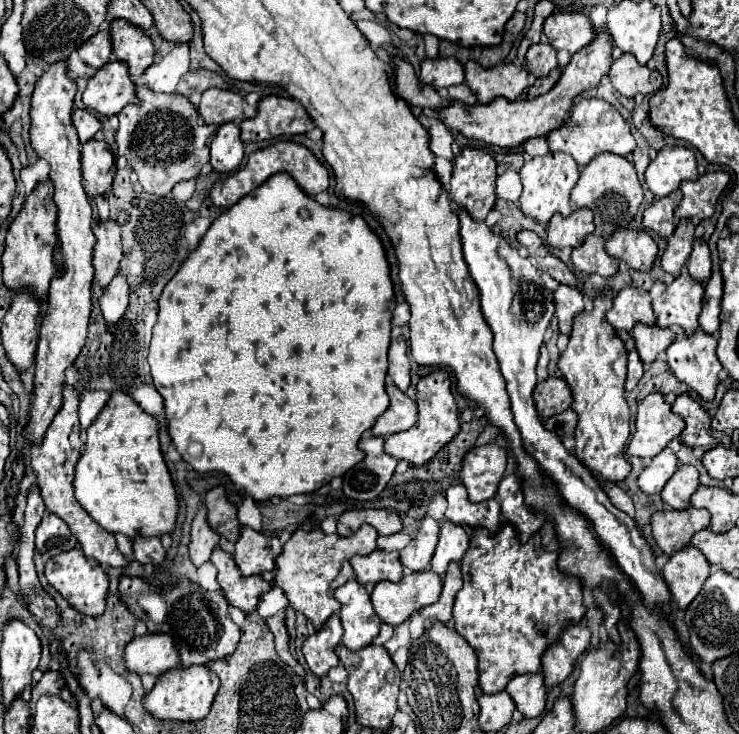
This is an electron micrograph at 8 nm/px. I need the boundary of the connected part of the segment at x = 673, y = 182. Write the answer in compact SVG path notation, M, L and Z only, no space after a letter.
M665 145L645 171L645 183L655 199L677 191L681 181L697 179L695 153L687 147Z

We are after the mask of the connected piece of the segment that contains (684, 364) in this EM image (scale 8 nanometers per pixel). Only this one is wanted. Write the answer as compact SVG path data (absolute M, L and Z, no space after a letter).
M695 331L693 335L685 335L685 333L679 333L677 339L669 345L667 349L667 363L673 371L673 375L687 383L703 401L713 401L715 397L715 389L719 385L719 371L723 369L721 363L717 361L717 355L715 355L715 347L717 347L717 339L713 335L707 335L705 331Z

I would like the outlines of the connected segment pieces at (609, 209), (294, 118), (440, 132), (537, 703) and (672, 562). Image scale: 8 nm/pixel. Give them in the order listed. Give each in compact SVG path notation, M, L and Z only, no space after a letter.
M599 153L597 157L593 157L593 161L581 171L577 185L571 191L571 207L573 209L579 209L579 207L593 209L595 227L601 231L603 237L609 237L617 229L629 227L641 201L643 201L643 187L637 179L633 163L613 153Z
M267 95L259 101L257 115L241 123L243 141L269 141L283 135L307 133L315 127L313 119L299 101Z
M435 117L425 119L423 121L427 133L429 133L429 149L437 155L437 157L445 157L445 159L453 159L453 151L451 151L451 143L453 143L453 133Z
M541 673L535 675L517 675L509 681L505 689L517 705L517 711L523 717L537 717L545 709L545 685Z
M687 545L669 557L661 573L679 609L687 609L687 605L697 597L709 577L709 569L709 561L705 561L705 555L699 549L693 549L693 545Z

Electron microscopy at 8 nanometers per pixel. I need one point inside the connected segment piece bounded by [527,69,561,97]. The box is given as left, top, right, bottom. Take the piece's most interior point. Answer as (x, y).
(542, 85)

